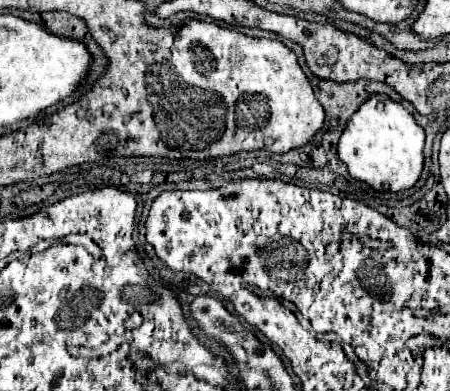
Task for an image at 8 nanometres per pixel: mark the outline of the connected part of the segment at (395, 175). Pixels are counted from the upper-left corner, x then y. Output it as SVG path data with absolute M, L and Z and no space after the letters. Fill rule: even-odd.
M370 94L346 124L338 142L338 158L348 166L352 178L366 182L374 190L402 192L420 178L424 138L424 130L402 104L384 94Z

